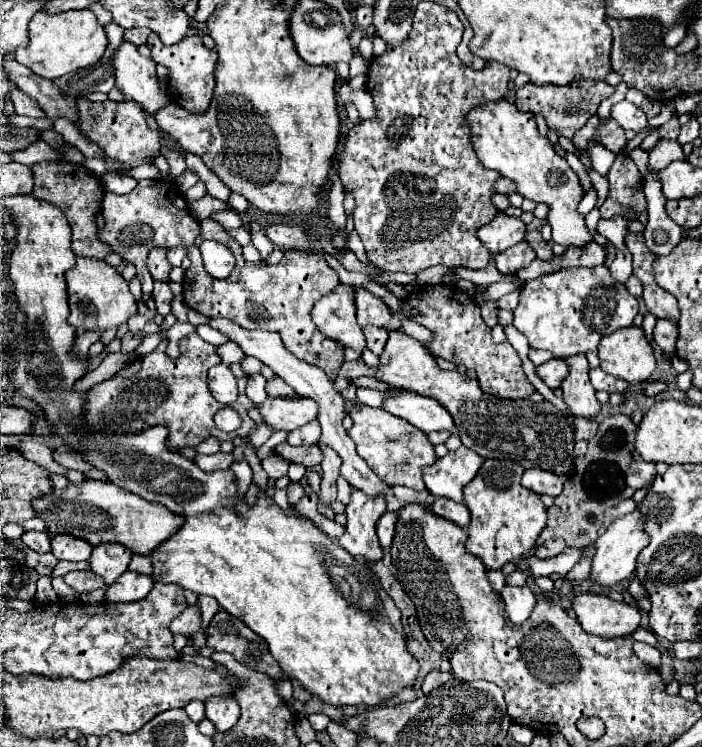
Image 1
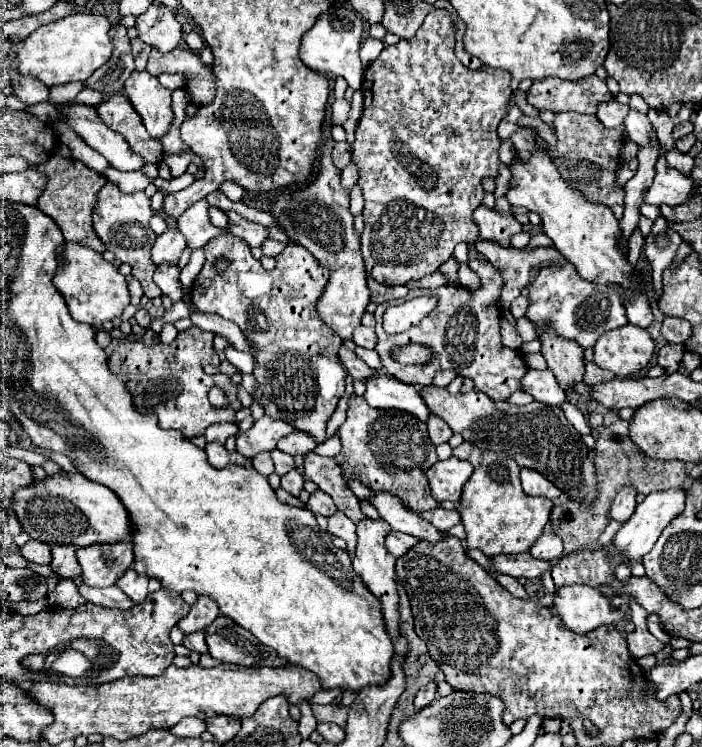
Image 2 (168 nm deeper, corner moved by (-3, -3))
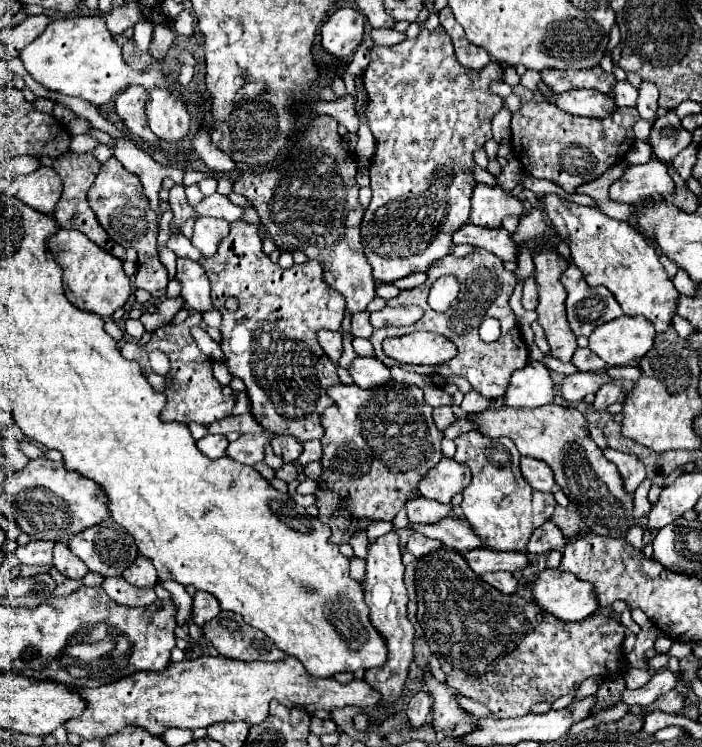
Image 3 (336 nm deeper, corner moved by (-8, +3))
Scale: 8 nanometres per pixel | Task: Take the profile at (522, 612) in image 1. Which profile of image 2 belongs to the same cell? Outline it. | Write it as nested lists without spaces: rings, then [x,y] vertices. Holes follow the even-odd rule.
[[[495,574],[495,580],[497,580],[505,590],[509,590],[515,598],[529,598],[529,594],[525,592],[525,588],[523,588],[515,578],[505,576],[505,574]]]

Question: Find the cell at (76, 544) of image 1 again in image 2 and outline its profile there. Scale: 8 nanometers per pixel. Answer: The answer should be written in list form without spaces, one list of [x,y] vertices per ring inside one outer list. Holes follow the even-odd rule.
[[[53,546],[53,562],[51,568],[61,576],[61,578],[79,578],[81,576],[81,566],[77,564],[77,548],[73,546]]]

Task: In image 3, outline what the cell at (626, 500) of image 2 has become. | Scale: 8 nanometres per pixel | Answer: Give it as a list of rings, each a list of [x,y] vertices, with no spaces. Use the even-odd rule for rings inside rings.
[[[606,448],[604,454],[606,454],[606,458],[610,462],[614,462],[618,466],[618,472],[624,478],[624,486],[632,494],[638,488],[638,484],[646,478],[642,462],[636,456],[630,456],[630,454],[624,454],[624,452],[616,452],[616,450],[610,450],[610,448]]]

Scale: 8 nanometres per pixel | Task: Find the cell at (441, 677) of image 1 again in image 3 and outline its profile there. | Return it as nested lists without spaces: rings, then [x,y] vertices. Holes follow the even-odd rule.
[[[418,692],[416,696],[412,696],[410,702],[408,702],[408,710],[406,710],[408,724],[412,728],[420,728],[420,726],[428,724],[430,722],[430,708],[432,708],[430,694]]]

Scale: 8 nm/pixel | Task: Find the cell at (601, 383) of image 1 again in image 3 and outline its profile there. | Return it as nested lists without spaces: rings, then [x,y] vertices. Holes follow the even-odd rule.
[[[576,348],[572,360],[570,360],[580,372],[598,372],[606,370],[606,364],[590,350],[590,348]]]

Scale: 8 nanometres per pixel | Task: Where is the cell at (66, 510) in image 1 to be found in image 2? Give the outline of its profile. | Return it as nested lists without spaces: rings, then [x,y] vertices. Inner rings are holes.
[[[81,474],[49,476],[43,482],[35,482],[31,488],[19,490],[11,504],[23,530],[33,540],[45,544],[89,546],[133,538],[133,522],[119,496]]]

